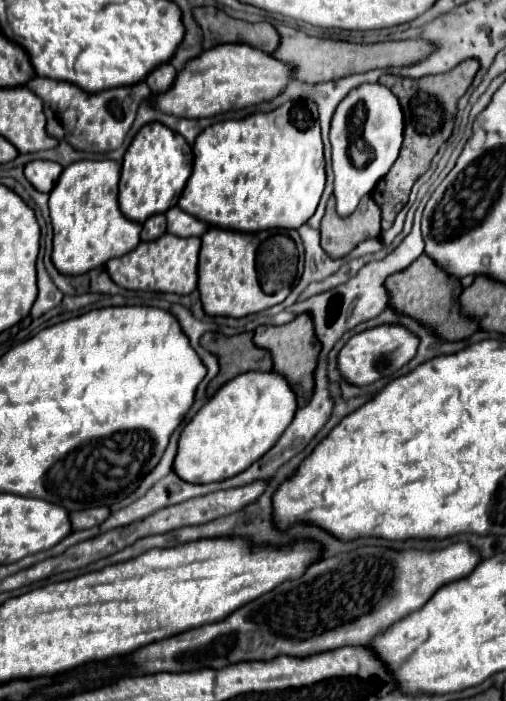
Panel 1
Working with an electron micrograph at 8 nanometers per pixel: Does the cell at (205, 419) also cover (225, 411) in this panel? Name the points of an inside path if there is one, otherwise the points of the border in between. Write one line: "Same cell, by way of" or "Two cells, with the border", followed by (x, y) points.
Same cell, by way of (208, 422)

